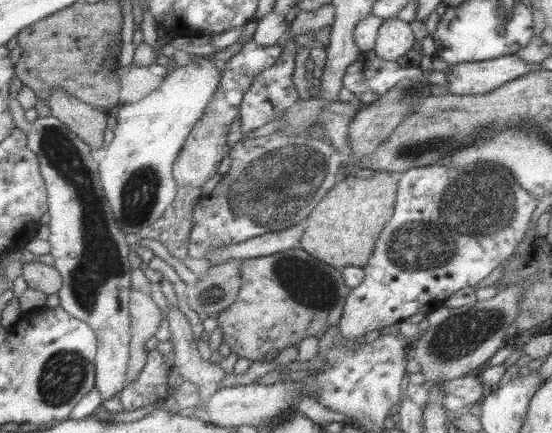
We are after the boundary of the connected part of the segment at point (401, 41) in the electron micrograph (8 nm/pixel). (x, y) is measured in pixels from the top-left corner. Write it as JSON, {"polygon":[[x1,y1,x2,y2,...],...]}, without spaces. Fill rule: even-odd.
{"polygon":[[391,17,380,24,373,51,380,59,395,61,405,56,413,40,409,22]]}

